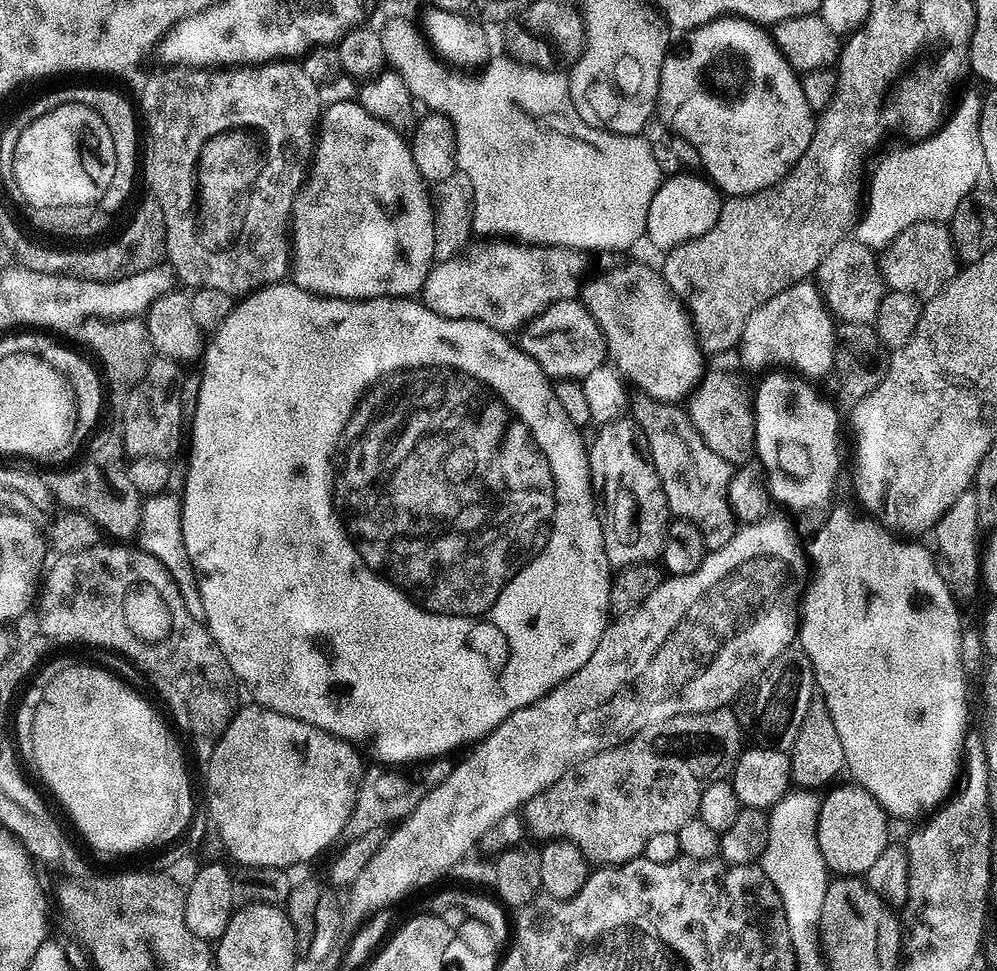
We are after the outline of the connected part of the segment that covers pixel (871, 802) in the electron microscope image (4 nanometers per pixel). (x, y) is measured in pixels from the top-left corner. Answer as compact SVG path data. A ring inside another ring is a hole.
M855 782L847 783L841 788L833 787L827 793L829 796L821 799L816 837L829 873L860 878L874 866L882 850L888 848L890 817L865 788Z

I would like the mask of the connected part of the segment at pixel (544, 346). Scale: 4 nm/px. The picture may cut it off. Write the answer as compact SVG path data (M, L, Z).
M579 299L563 300L550 306L524 325L519 336L520 351L538 362L545 374L556 382L583 381L586 374L598 370L598 366L606 360L602 330Z

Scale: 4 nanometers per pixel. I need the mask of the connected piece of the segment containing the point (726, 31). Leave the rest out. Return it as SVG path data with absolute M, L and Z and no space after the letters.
M712 21L708 25L687 33L683 40L684 45L677 52L676 49L669 51L668 56L662 62L662 74L660 75L658 108L661 113L664 111L665 118L672 123L671 131L675 135L686 138L686 142L690 142L690 146L694 146L698 150L698 154L702 158L702 169L706 173L707 179L711 180L725 197L749 196L774 187L794 167L798 158L802 158L802 154L806 154L806 146L810 146L810 138L816 129L817 117L814 115L812 107L806 103L806 97L802 95L800 76L781 59L769 33L763 27L751 25L747 21Z

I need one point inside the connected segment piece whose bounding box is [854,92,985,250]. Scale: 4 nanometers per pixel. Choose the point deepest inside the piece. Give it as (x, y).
(925, 180)

